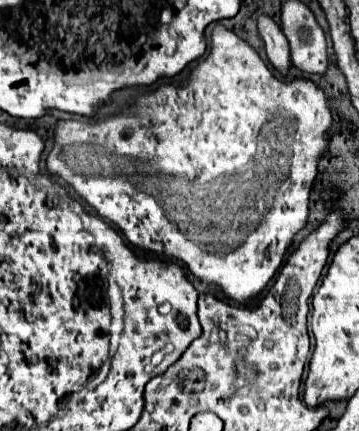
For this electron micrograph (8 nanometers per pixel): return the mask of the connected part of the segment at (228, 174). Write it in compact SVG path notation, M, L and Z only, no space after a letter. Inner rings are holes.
M215 26L213 36L211 36L211 54L197 64L197 68L191 74L191 80L185 86L163 84L159 88L167 88L167 96L163 94L163 98L143 100L143 106L137 106L135 114L133 114L133 110L123 112L101 124L97 120L93 120L93 122L75 122L75 120L59 122L57 130L55 130L55 146L47 158L47 168L51 174L57 174L67 184L71 184L75 188L75 192L89 206L93 206L99 212L101 218L113 222L133 246L139 246L141 250L153 252L157 256L165 256L169 260L181 260L193 276L201 278L207 284L219 286L231 300L241 302L241 304L249 302L251 298L261 294L265 290L265 286L269 284L269 280L277 274L277 270L283 262L283 256L293 242L293 236L307 224L309 192L311 192L311 184L317 176L317 162L319 162L323 150L327 148L327 130L331 128L329 102L327 102L323 90L317 84L313 84L311 80L305 80L305 78L293 80L293 82L277 80L269 72L265 62L259 58L259 54L245 40L241 40L235 32L227 30L225 26Z

